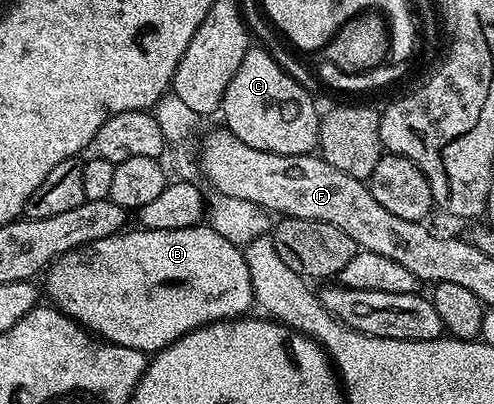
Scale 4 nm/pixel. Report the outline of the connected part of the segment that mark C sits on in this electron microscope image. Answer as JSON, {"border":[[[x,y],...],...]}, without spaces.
{"border":[[[250,48],[243,56],[235,76],[231,76],[227,92],[223,92],[219,114],[220,117],[225,117],[224,129],[239,136],[243,144],[251,144],[251,148],[276,154],[312,154],[319,146],[317,140],[319,109],[317,110],[316,104],[313,103],[313,97],[310,91],[304,90],[283,67],[275,62],[268,49]]]}

